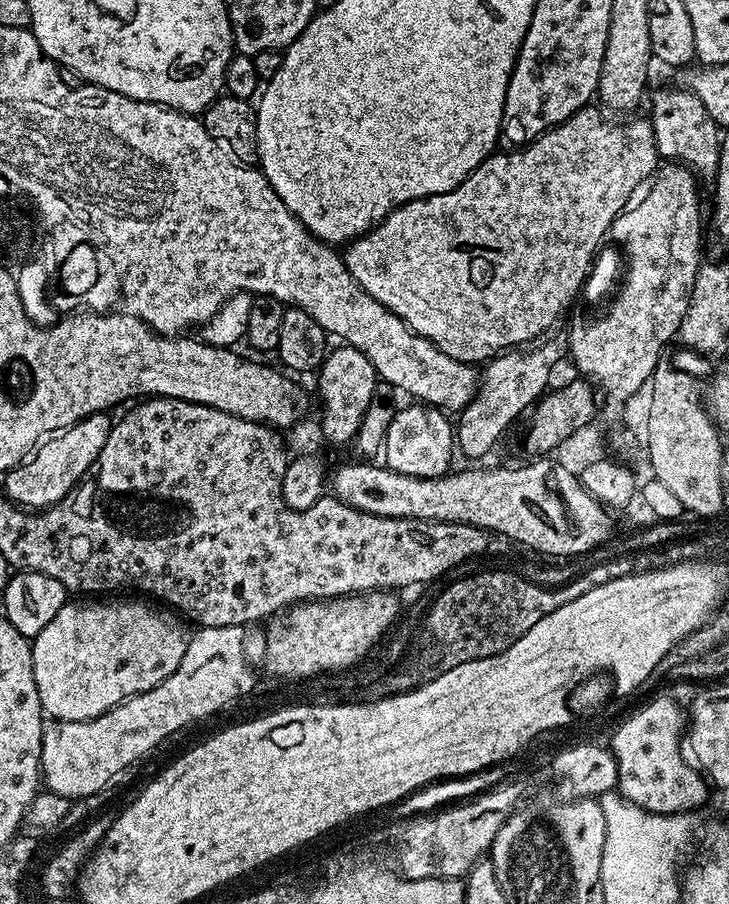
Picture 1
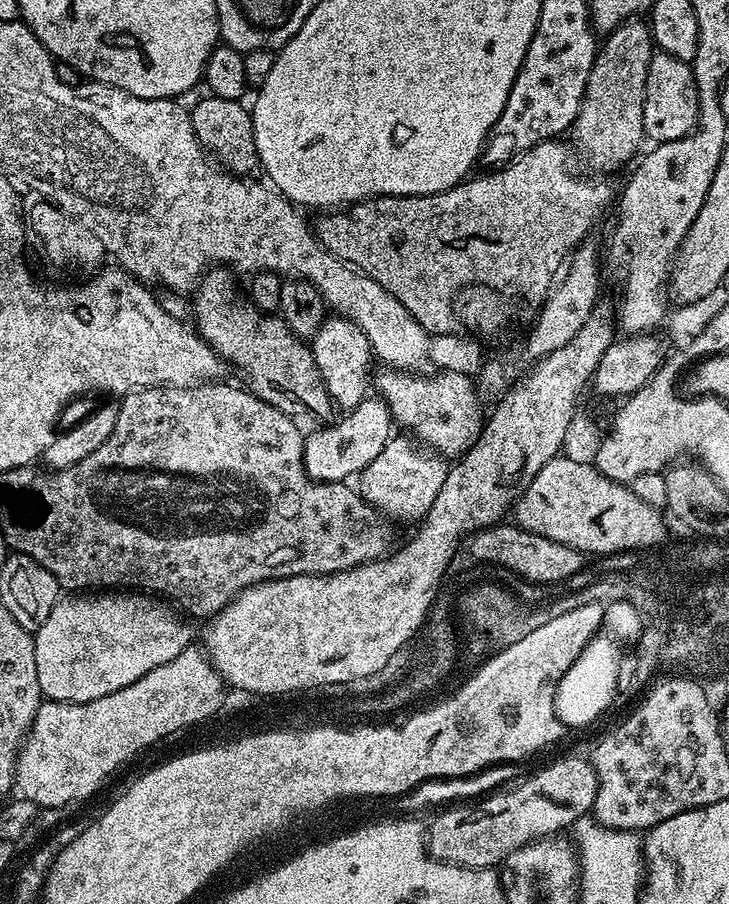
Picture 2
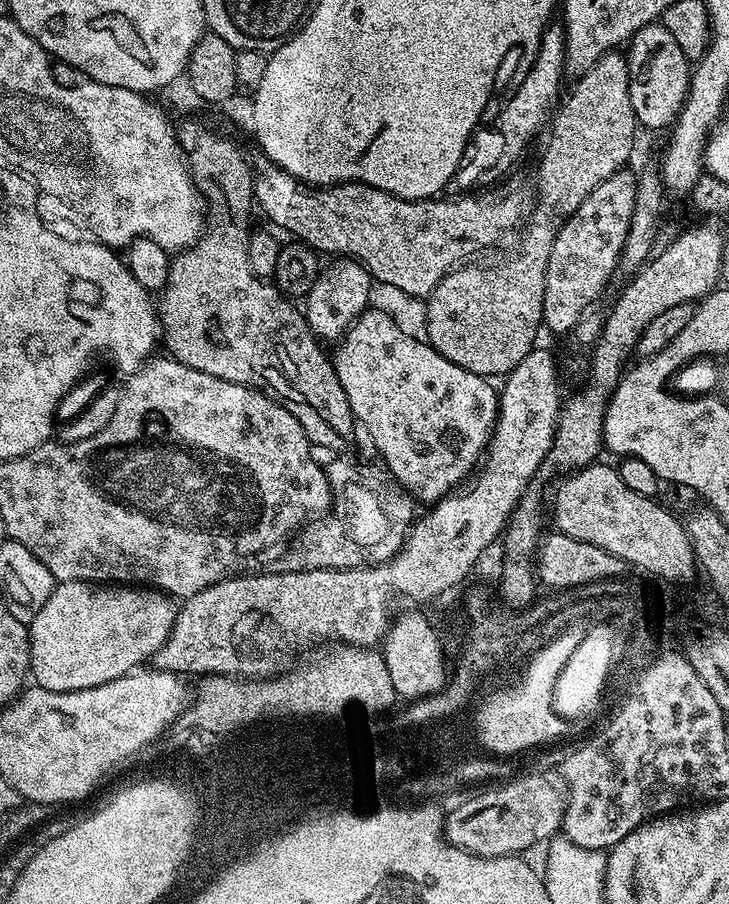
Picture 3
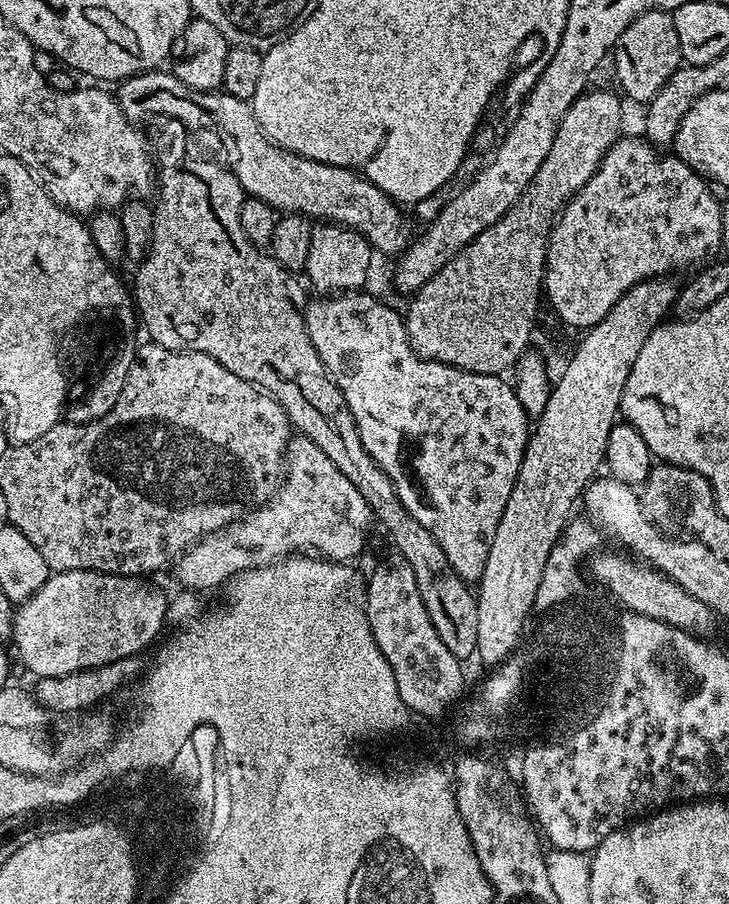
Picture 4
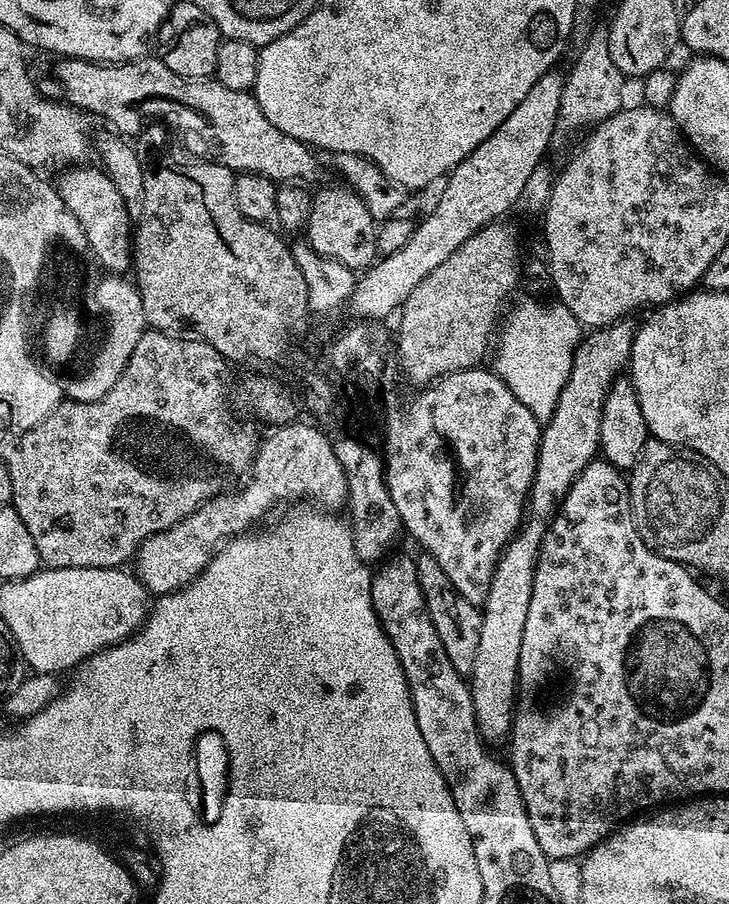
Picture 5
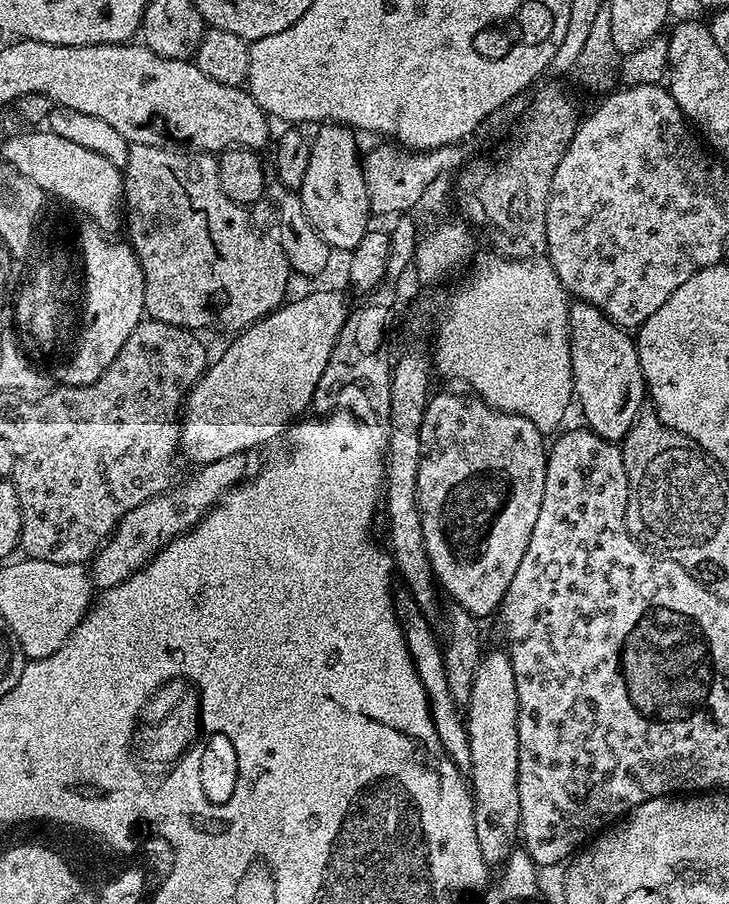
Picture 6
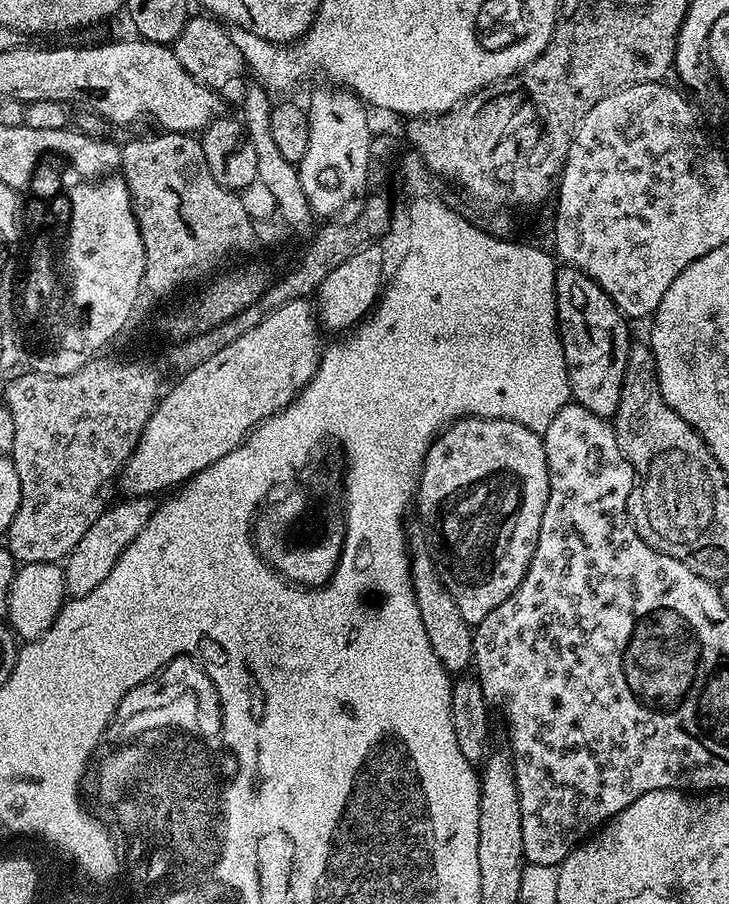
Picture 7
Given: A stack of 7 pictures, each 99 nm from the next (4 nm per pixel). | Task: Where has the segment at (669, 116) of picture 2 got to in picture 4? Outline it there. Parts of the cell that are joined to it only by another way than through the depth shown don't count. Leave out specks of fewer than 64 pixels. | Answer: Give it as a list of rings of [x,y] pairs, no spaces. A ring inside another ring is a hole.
[[[653,10],[634,18],[626,26],[626,30],[622,30],[610,60],[616,63],[616,76],[620,79],[621,88],[619,91],[625,97],[628,95],[630,99],[637,100],[640,106],[647,105],[670,78],[670,74],[674,74],[682,64],[678,33],[674,31],[672,12]]]

